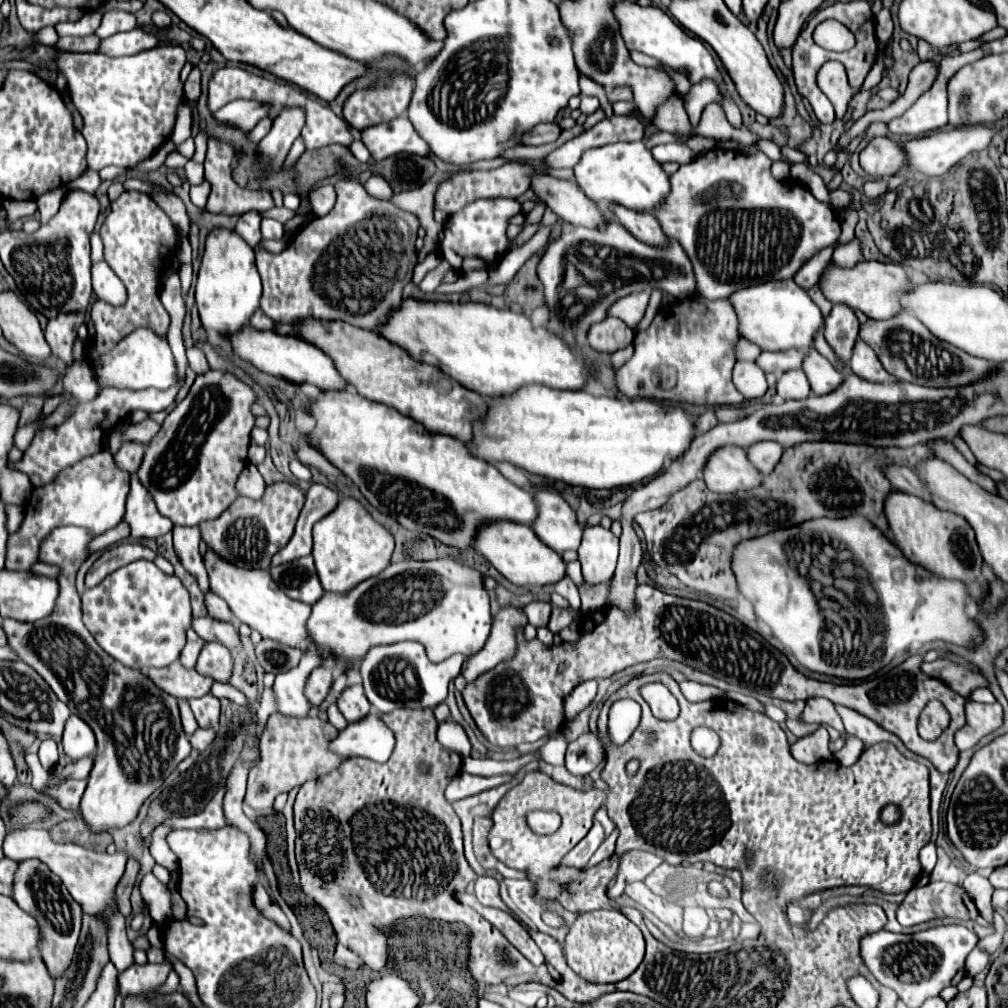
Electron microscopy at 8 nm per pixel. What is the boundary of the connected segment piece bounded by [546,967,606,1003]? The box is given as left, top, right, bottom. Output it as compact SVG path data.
M568 967L562 969L562 979L560 981L554 981L552 977L546 977L546 979L548 979L550 987L558 989L566 999L576 1001L576 1003L588 1003L588 1001L598 999L602 993L606 993L606 985L588 983L582 977L574 975L574 971L568 969Z

